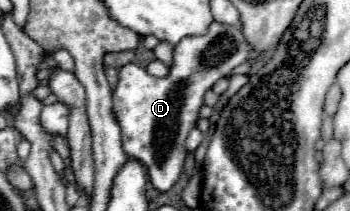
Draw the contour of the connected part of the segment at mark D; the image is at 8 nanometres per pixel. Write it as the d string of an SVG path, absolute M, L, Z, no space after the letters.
M211 22L203 36L185 36L173 48L173 64L165 78L155 78L137 64L119 68L119 82L113 90L113 114L121 126L123 150L147 166L149 180L157 192L171 190L183 172L187 156L185 140L197 124L205 92L219 78L231 76L231 70L249 56L251 46L239 26Z

